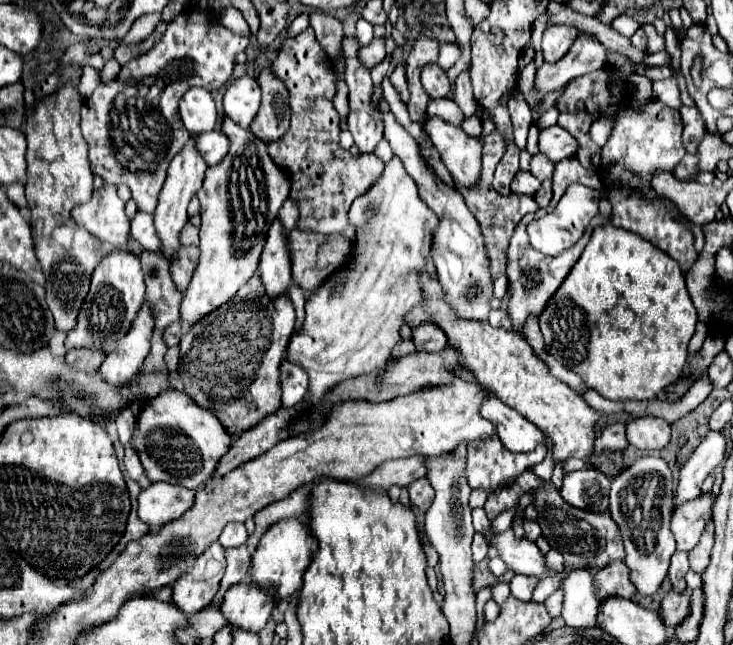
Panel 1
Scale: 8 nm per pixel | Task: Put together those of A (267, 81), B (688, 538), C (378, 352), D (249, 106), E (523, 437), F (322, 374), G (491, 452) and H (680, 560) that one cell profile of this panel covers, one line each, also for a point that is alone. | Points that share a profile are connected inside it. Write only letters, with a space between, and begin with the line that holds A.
A
B
C F
D
E
G
H

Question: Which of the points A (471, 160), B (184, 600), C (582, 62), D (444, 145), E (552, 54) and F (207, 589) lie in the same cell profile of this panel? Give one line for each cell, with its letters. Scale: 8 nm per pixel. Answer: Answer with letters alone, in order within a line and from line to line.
A D
B F
C
E

